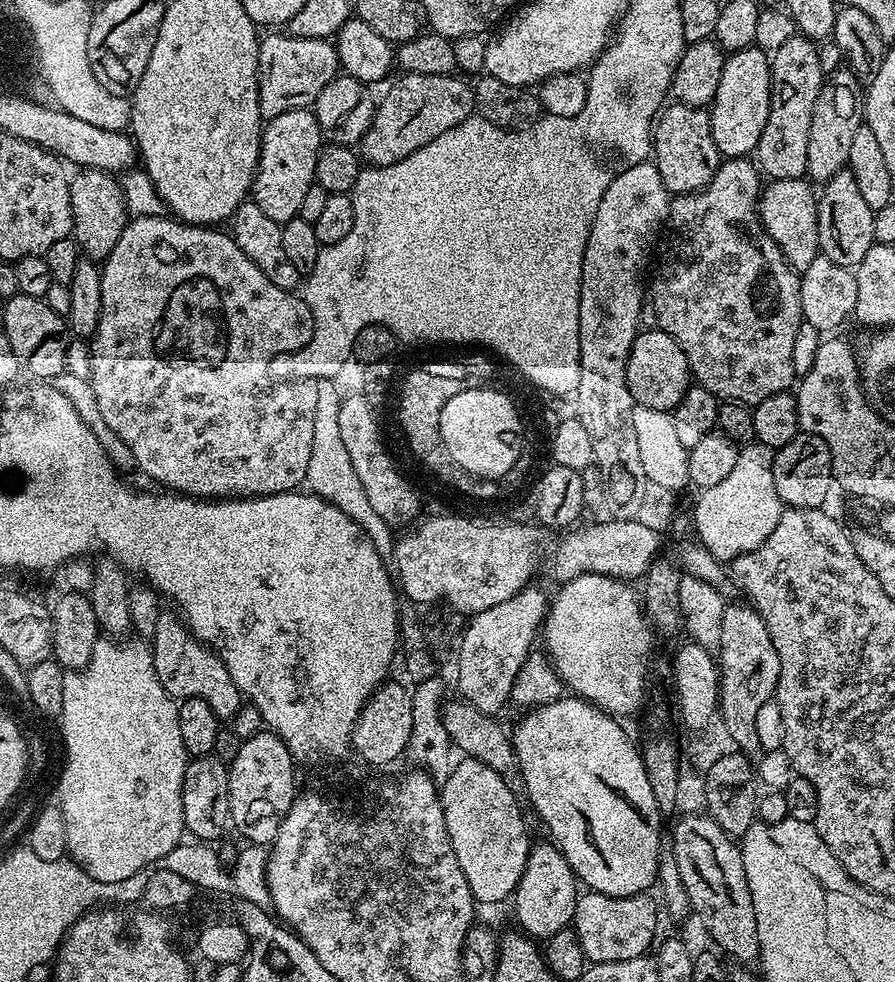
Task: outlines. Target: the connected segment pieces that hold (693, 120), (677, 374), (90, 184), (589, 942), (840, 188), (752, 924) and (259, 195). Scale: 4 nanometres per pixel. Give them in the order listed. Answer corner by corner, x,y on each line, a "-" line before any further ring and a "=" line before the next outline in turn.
679,102
670,104
659,113
654,124
654,163
657,170
661,172
662,182
665,183
669,193
697,192
712,181
722,163
722,157
712,133
712,117
703,108
691,108
=
640,330
633,340
633,348
630,350
626,366
626,382
639,407
671,413
688,392
690,369
682,346
678,346
678,342
670,338
670,334
659,330
651,331
=
80,168
77,173
77,176
73,175
68,181
72,236
87,259
102,262
108,257
110,250
118,246
118,238
122,238
122,230
130,219
124,191
113,173
97,168
=
585,891
577,899
574,921
574,931
584,951
585,961
593,964
622,962
626,958
645,955
657,939
656,906
658,910
658,904
650,897
651,895
648,894
607,896
601,892
=
845,170
823,181
818,192
818,242
822,255
830,258
833,266
852,270
866,258
866,250
876,243
873,211
866,206
866,198
862,198
852,172
=
707,814
682,817
671,837
682,884
689,895
691,915
704,923
705,930
717,944
715,947
725,957
733,956
740,966
755,965
760,959
758,922
743,866
741,845
725,834
722,826
=
308,108
286,110
286,114
273,116
263,125
260,157
250,199
281,226
300,215
306,190
310,190
316,178
316,163
321,147
322,133
316,121
316,113

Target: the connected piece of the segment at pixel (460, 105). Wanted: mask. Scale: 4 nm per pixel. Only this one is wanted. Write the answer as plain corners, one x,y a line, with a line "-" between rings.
409,72
401,77
384,97
379,97
370,130
366,130
358,145
359,155
377,168
397,164
402,158
414,154
414,150
422,150
422,146
434,142
438,134
446,134
446,130
458,126
474,112
473,85
459,80
464,79
459,75

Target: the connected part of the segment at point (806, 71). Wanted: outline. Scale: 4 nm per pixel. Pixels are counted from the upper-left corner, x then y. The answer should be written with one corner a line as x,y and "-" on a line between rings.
795,34
771,53
770,114
754,153
755,163
769,181
803,180
808,176
806,146
810,142
810,118
814,118
814,102
818,102
818,94
826,79
822,58
816,48
819,47
808,37

